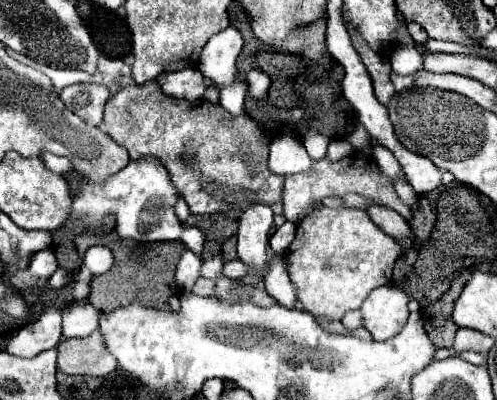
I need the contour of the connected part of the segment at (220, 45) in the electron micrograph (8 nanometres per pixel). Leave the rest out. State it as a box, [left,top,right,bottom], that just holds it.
[199,27,243,85]

